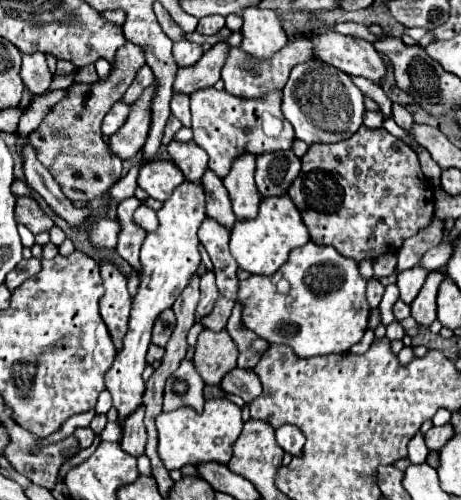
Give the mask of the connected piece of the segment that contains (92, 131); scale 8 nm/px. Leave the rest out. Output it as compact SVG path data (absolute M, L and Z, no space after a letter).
M127 41L125 47L117 51L117 67L111 69L107 81L97 81L93 85L71 85L67 95L51 107L41 125L29 135L29 141L37 151L37 159L49 169L67 199L79 199L85 203L93 201L109 191L111 185L121 177L121 159L111 153L109 145L105 143L101 123L105 113L123 97L143 65L145 55L141 55L139 47L133 47L133 43Z

